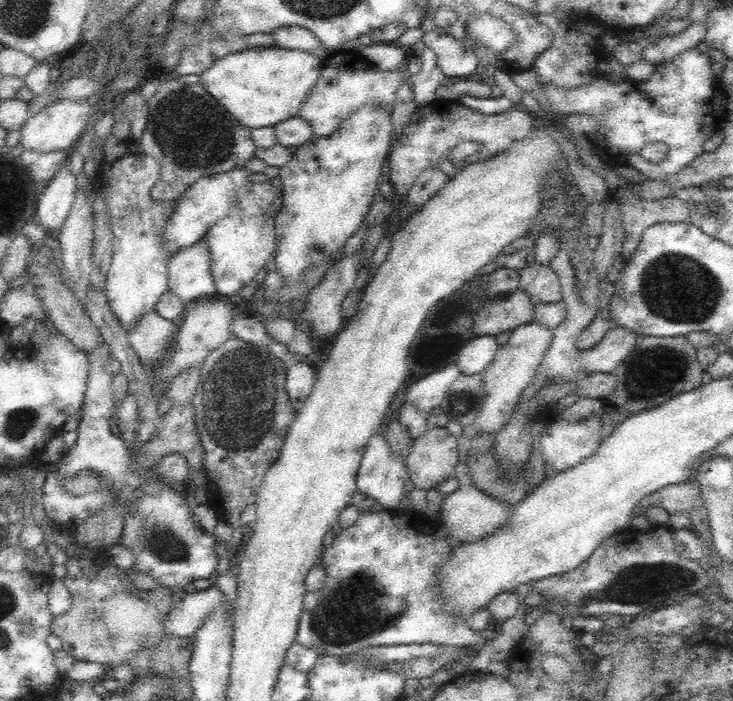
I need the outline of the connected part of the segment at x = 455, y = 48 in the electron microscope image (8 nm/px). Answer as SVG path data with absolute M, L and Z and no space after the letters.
M426 32L421 41L432 50L437 67L446 76L470 76L480 70L473 50L466 50L463 44L445 33Z

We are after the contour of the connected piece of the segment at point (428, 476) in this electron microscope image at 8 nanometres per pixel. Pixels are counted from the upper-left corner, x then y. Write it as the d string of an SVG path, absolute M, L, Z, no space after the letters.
M430 427L412 441L410 454L404 458L409 479L426 491L454 475L458 462L458 441L446 427Z

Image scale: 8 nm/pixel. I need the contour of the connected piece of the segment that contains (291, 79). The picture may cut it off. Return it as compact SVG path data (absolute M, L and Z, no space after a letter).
M259 46L244 49L215 60L199 82L218 104L224 106L241 125L249 129L273 127L298 116L304 99L323 67L312 51Z

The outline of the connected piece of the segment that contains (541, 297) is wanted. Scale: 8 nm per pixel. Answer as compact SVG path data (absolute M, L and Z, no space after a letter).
M535 262L519 272L520 289L533 300L535 305L555 304L562 301L562 287L560 287L559 278L549 266Z

